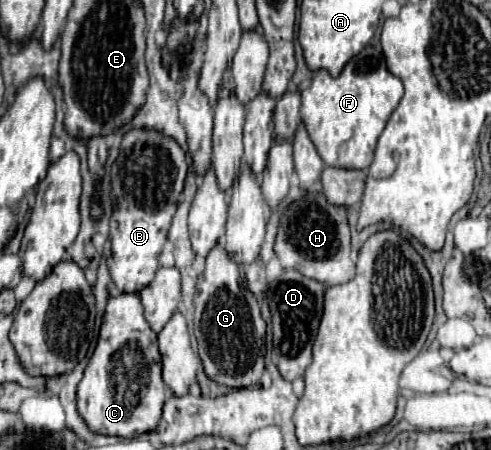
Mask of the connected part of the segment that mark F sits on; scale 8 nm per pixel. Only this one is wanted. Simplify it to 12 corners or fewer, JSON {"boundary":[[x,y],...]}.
{"boundary":[[367,45],[317,71],[301,121],[325,165],[367,171],[403,97]]}

